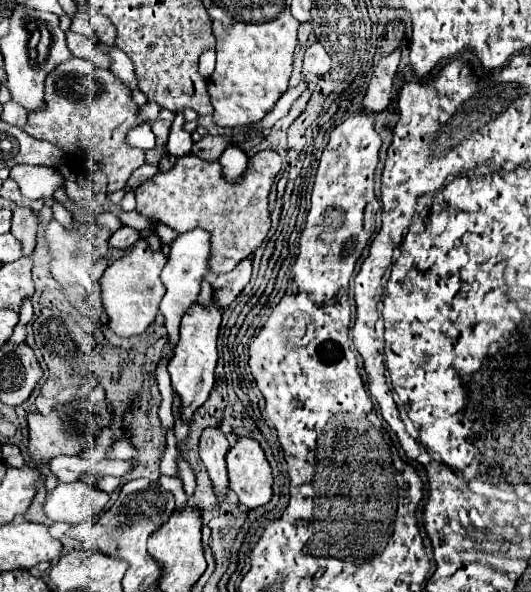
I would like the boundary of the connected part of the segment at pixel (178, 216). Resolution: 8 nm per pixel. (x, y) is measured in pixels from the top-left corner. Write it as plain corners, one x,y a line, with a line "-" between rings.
260,151
254,157
250,157
248,161
248,169
244,173
244,179
240,183
226,183
222,173
220,173
220,165
214,163
206,163
194,155
184,155
176,161
176,165
170,171
160,171
158,175
154,175
152,179
144,181
136,193
136,211
148,219
154,219
166,227
172,227
176,233
184,233
190,229
206,229
212,237
210,237
210,273
218,275
218,273
228,273
232,271
244,257
248,257
252,251
256,251
260,247
260,243
264,241
268,229
270,229
270,213
268,213
268,193
270,187
276,179
276,175
282,169
282,159
276,151

